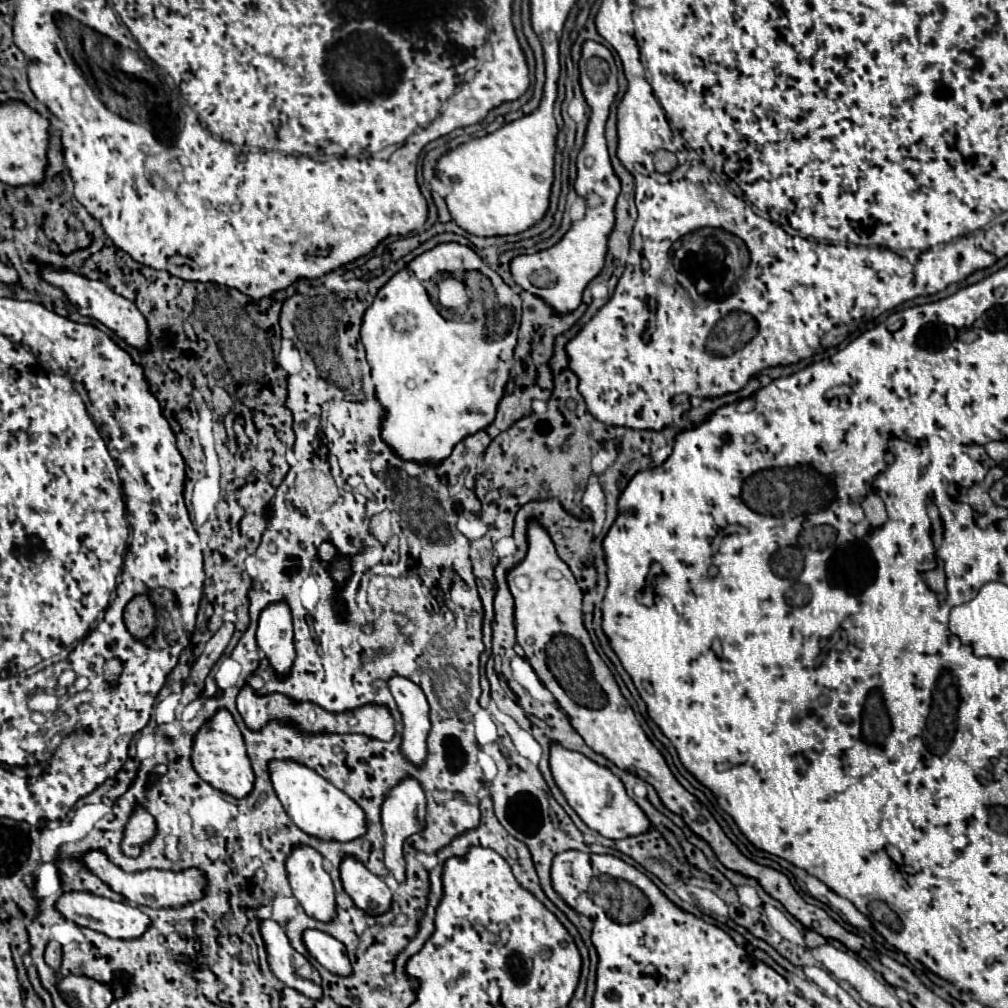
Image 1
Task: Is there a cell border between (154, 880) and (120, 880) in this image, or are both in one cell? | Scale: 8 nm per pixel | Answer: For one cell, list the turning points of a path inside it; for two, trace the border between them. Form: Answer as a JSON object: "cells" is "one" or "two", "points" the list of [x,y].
{"cells":"one","points":[[137,883]]}

